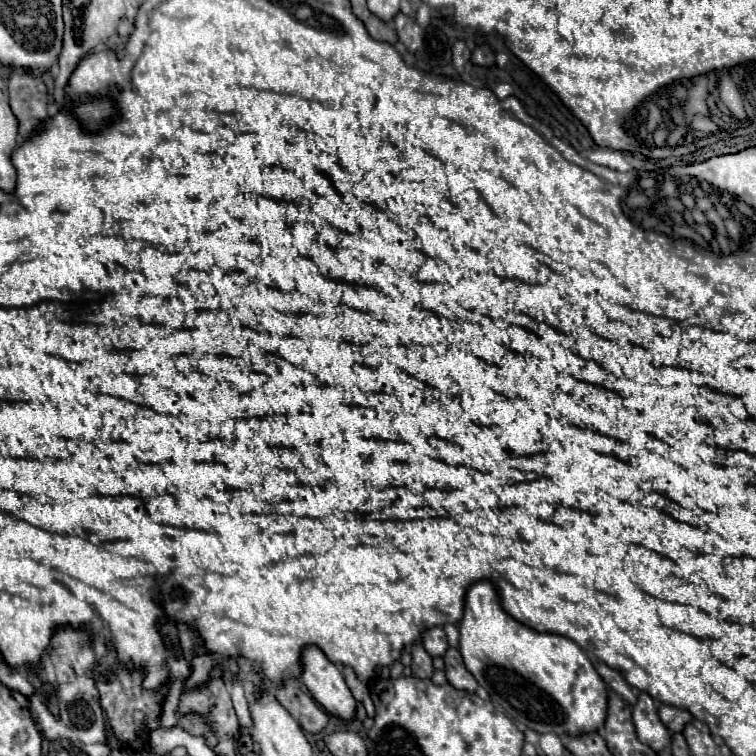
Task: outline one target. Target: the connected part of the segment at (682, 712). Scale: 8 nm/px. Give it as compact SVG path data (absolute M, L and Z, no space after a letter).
M660 705L658 715L662 719L662 723L672 731L672 733L680 733L684 729L686 723L692 721L692 715L686 709L678 709L678 707L670 707L670 705Z

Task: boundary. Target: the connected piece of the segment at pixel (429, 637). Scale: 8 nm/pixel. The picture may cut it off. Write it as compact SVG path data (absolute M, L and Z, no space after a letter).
M432 627L424 633L422 637L422 645L424 649L432 655L432 657L444 657L448 651L448 643L446 643L446 633L442 627Z

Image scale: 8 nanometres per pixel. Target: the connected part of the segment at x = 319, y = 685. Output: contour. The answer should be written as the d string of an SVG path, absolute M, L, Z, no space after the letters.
M304 647L302 651L302 681L312 697L330 713L340 719L354 719L356 699L350 693L342 671L326 659L318 647Z

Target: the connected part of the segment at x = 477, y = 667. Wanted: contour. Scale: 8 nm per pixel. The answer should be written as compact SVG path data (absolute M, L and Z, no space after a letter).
M490 581L474 583L466 593L464 617L458 625L460 629L460 653L468 671L476 681L490 693L496 709L500 707L510 719L524 723L536 733L556 733L556 735L584 735L594 733L604 727L608 709L608 689L604 679L598 675L588 655L568 637L556 633L538 633L524 623L510 617L498 599Z

